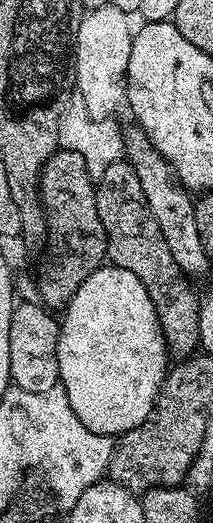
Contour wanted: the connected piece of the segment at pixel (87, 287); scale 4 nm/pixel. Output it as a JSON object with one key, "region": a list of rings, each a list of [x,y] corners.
{"region":[[[101,266],[81,282],[77,294],[65,305],[59,326],[57,362],[59,363],[59,384],[73,406],[73,414],[93,434],[118,438],[129,430],[144,424],[155,401],[163,390],[169,371],[169,353],[163,331],[157,318],[157,310],[149,298],[149,290],[141,286],[137,274],[114,266]]]}

